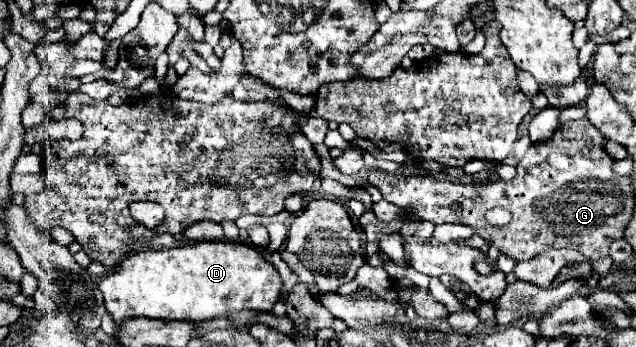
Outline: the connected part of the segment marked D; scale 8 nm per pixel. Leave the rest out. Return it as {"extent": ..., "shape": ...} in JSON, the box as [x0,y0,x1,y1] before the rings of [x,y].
{"extent":[99,242,283,322],"shape":[[[197,242],[169,250],[141,250],[127,256],[121,266],[99,280],[99,290],[105,298],[105,308],[115,322],[123,318],[159,318],[159,320],[211,320],[241,310],[271,310],[281,300],[283,280],[277,268],[263,258],[263,252],[245,242]]]}

